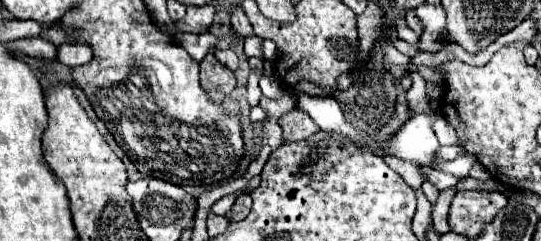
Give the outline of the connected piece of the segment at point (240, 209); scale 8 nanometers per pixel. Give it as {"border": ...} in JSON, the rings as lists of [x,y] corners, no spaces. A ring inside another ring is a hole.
{"border":[[[250,194],[238,196],[238,198],[236,198],[236,204],[234,204],[232,210],[226,214],[226,218],[228,218],[230,222],[232,222],[232,220],[242,220],[242,218],[246,218],[246,214],[250,212],[250,206],[252,206]]]}

